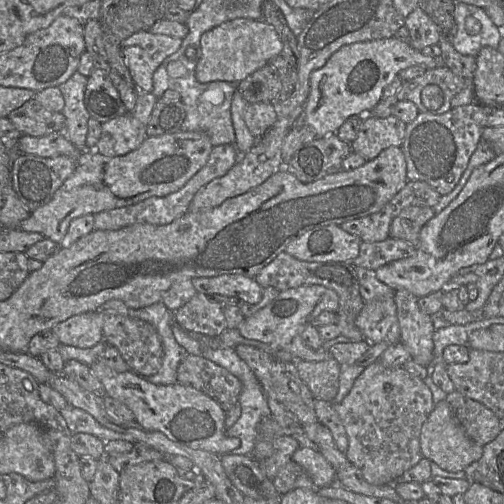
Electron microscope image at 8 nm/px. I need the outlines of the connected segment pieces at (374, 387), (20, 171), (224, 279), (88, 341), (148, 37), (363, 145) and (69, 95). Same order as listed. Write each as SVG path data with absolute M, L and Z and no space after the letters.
M380 359L375 361L359 375L346 397L333 406L349 440L345 455L368 483L393 484L423 458L420 434L435 405L425 382L403 367L387 368Z
M16 154L11 164L12 186L22 204L32 212L52 199L75 168L76 163L68 156Z
M223 274L215 277L197 277L191 280L197 293L234 297L250 304L258 303L262 299L263 287L254 277Z
M103 310L80 313L51 329L61 344L90 348L103 341Z
M149 30L136 32L122 41L126 63L139 91L152 91L155 70L180 48L181 43L180 38L154 34Z
M365 114L358 136L351 143L352 152L370 161L389 147L401 147L406 126L405 122L393 115L380 118Z
M76 71L66 82L59 85L65 106L65 135L81 151L86 151L86 137L90 115L85 107L84 94L88 78Z

